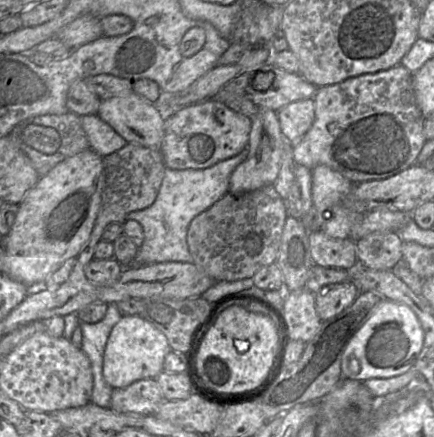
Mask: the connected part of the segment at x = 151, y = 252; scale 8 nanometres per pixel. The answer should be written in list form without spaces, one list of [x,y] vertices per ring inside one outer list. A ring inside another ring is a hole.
[[[248,145],[239,154],[222,160],[204,169],[176,170],[165,168],[163,181],[154,203],[143,210],[133,211],[128,214],[127,219],[136,220],[143,226],[144,241],[131,265],[148,265],[162,262],[187,262],[193,263],[193,257],[187,243],[188,227],[194,217],[210,208],[214,203],[229,192],[229,182],[233,171],[239,164],[244,162],[249,154]]]

